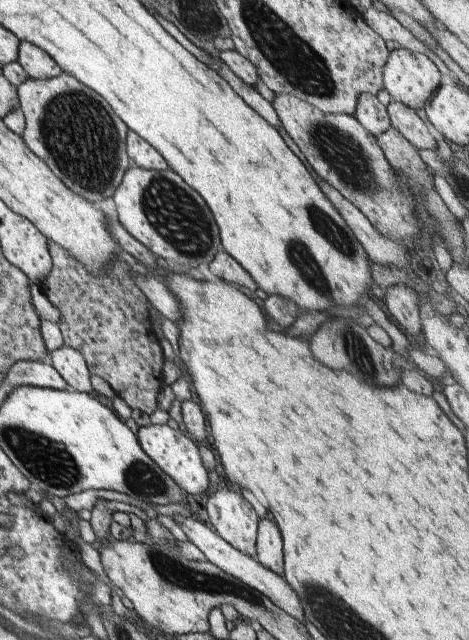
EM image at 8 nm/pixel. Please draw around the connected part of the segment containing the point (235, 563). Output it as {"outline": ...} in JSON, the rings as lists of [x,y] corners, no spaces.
{"outline":[[[177,515],[172,517],[174,521],[179,525],[179,528],[185,532],[188,540],[193,542],[201,552],[206,556],[206,560],[211,564],[218,566],[223,572],[228,575],[234,576],[237,580],[245,583],[248,587],[252,587],[257,592],[264,594],[273,604],[276,604],[281,610],[287,612],[302,622],[304,618],[304,610],[300,603],[300,598],[297,593],[289,586],[284,577],[275,574],[272,570],[265,568],[257,558],[253,558],[243,554],[240,550],[233,548],[231,544],[224,540],[222,536],[219,536],[216,532],[213,532],[211,528],[208,528],[203,522],[199,521],[199,518],[190,516]]]}

